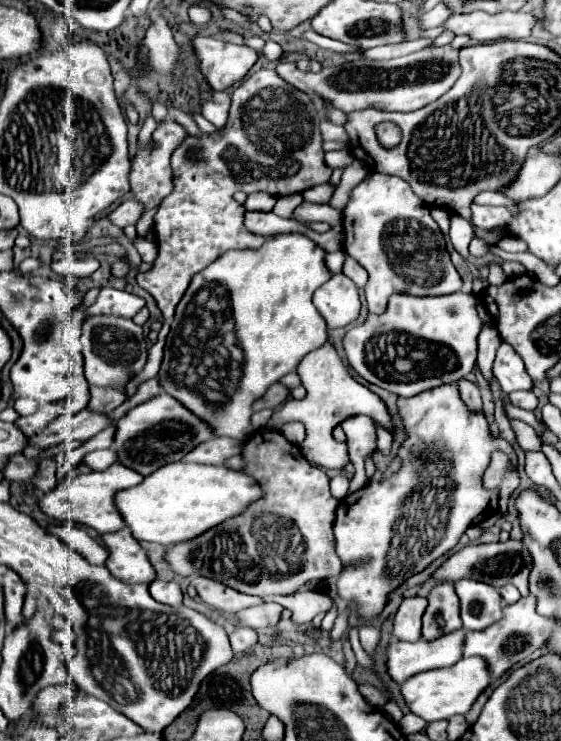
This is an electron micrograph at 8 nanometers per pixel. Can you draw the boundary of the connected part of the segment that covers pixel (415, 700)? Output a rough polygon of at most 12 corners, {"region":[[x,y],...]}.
{"region":[[486,662],[420,672],[400,686],[426,722],[466,714],[488,684]]}

